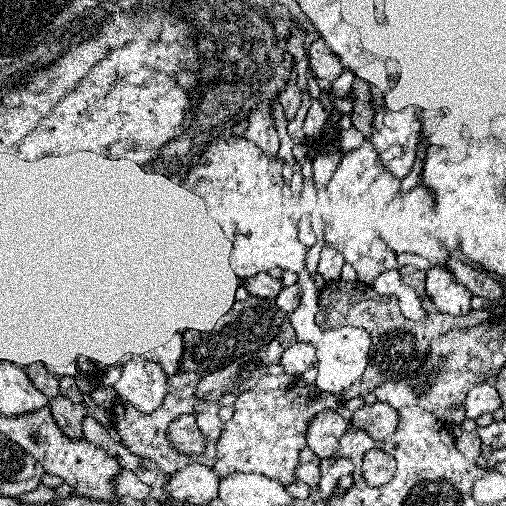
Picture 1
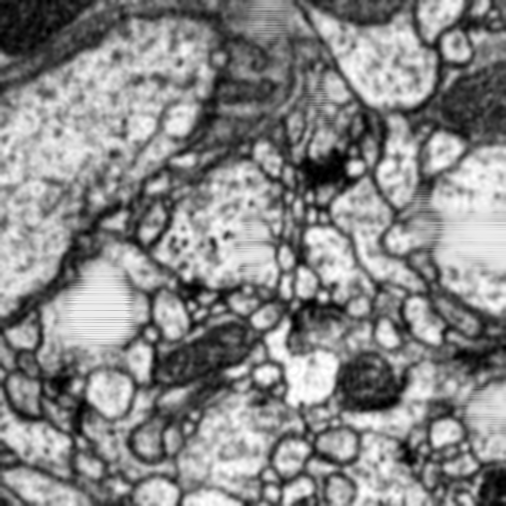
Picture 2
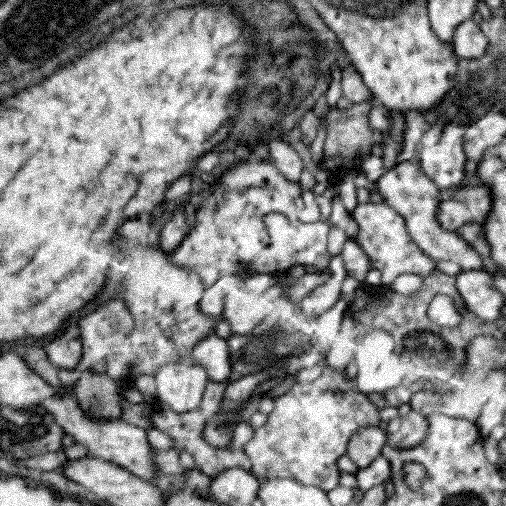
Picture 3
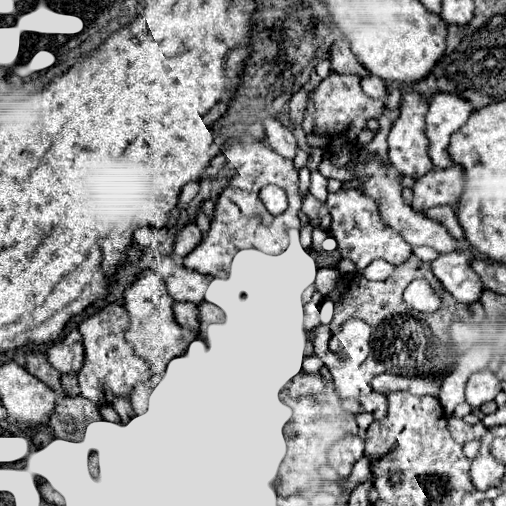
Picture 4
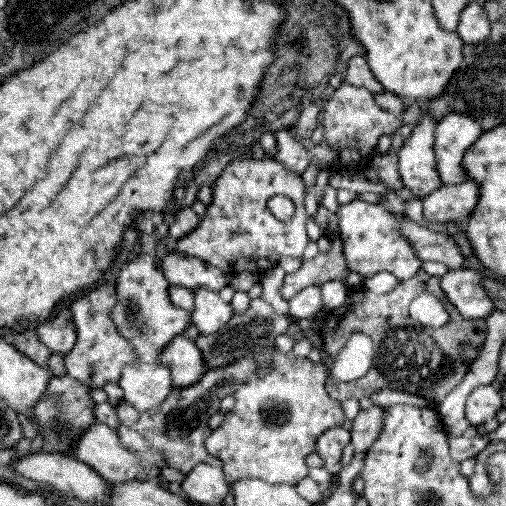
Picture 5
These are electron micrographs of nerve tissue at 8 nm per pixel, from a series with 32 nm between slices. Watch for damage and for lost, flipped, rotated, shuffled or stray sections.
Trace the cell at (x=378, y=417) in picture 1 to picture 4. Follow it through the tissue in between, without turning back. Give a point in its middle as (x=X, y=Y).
(x=381, y=437)

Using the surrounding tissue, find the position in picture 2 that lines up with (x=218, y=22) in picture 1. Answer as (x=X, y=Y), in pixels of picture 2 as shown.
(x=231, y=37)

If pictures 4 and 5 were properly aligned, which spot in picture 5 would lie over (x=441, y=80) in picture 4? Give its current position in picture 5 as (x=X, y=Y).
(x=454, y=96)

